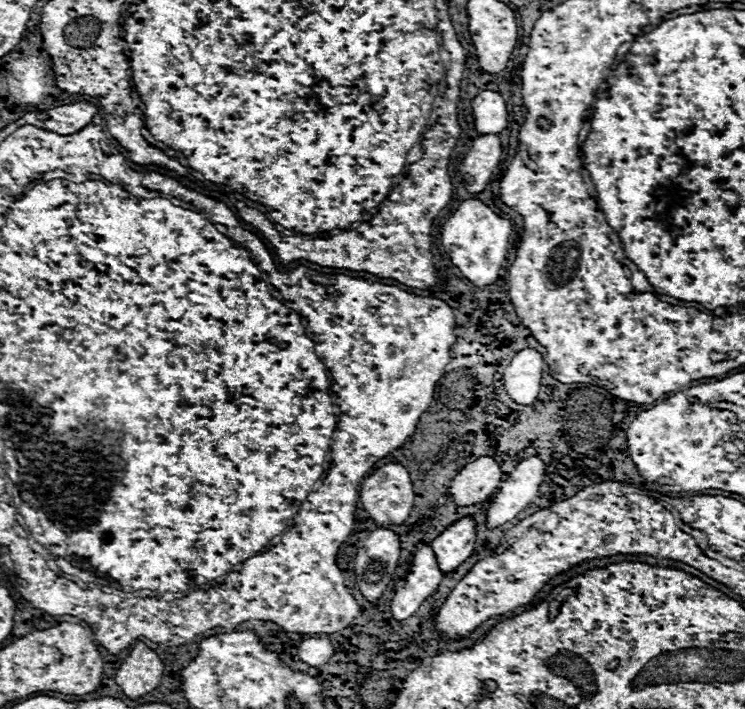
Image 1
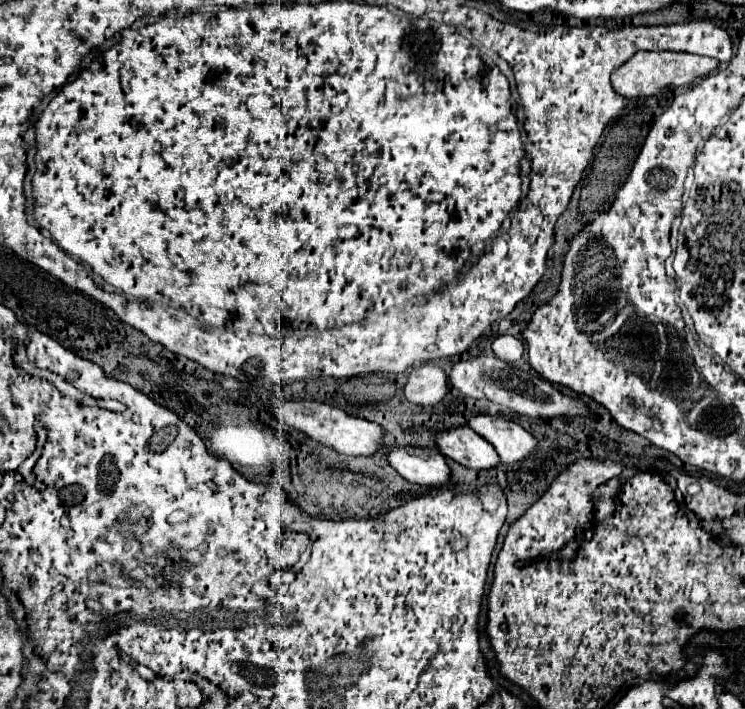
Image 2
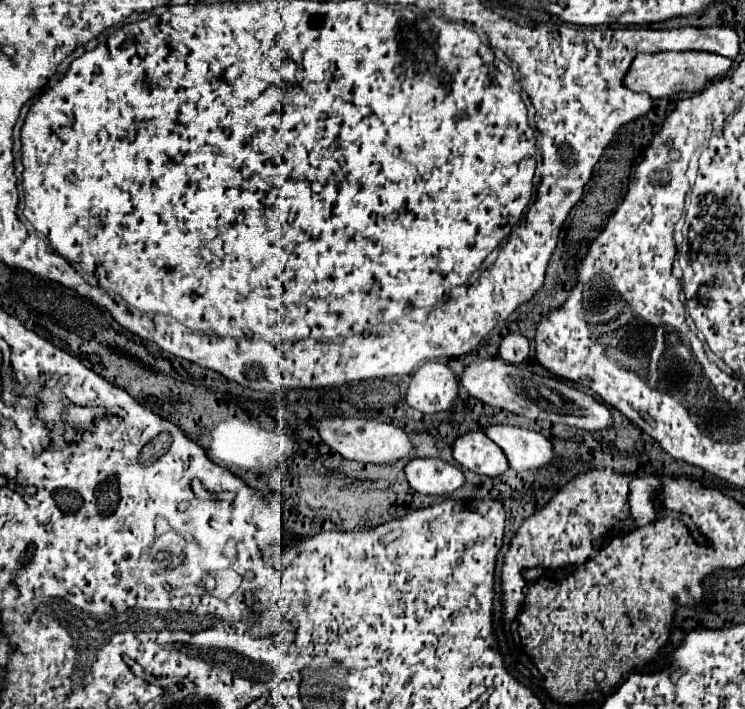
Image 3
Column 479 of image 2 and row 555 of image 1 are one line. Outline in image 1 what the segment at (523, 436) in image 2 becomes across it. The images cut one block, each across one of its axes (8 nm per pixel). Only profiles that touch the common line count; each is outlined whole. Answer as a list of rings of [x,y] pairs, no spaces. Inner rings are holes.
[[[422,546],[416,552],[406,578],[396,584],[396,594],[390,602],[392,618],[398,622],[410,618],[420,608],[420,604],[438,590],[442,578],[444,576],[438,570],[432,548]]]

